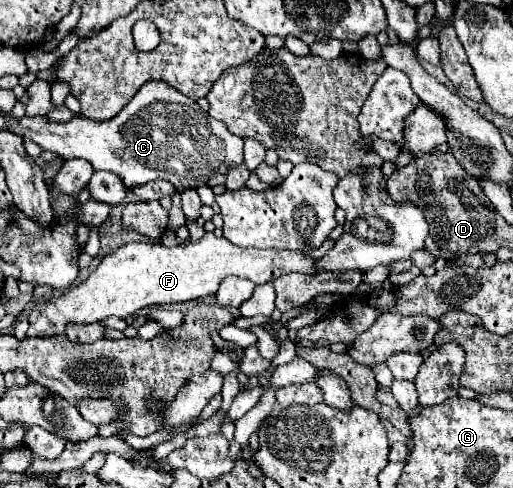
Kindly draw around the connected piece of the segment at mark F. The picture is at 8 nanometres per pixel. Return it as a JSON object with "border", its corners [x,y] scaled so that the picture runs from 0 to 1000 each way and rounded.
{"border":[[[398,477],[390,494],[370,494],[347,506],[320,506],[316,498],[246,498],[242,506],[211,518],[164,580],[129,592],[101,617],[70,621],[55,645],[55,686],[121,686],[129,662],[187,662],[218,645],[246,654],[288,625],[324,625],[405,609],[417,605],[433,572],[448,564],[515,584],[561,559],[612,564],[616,531],[585,514],[472,510],[437,486],[421,486],[417,477]]]}

